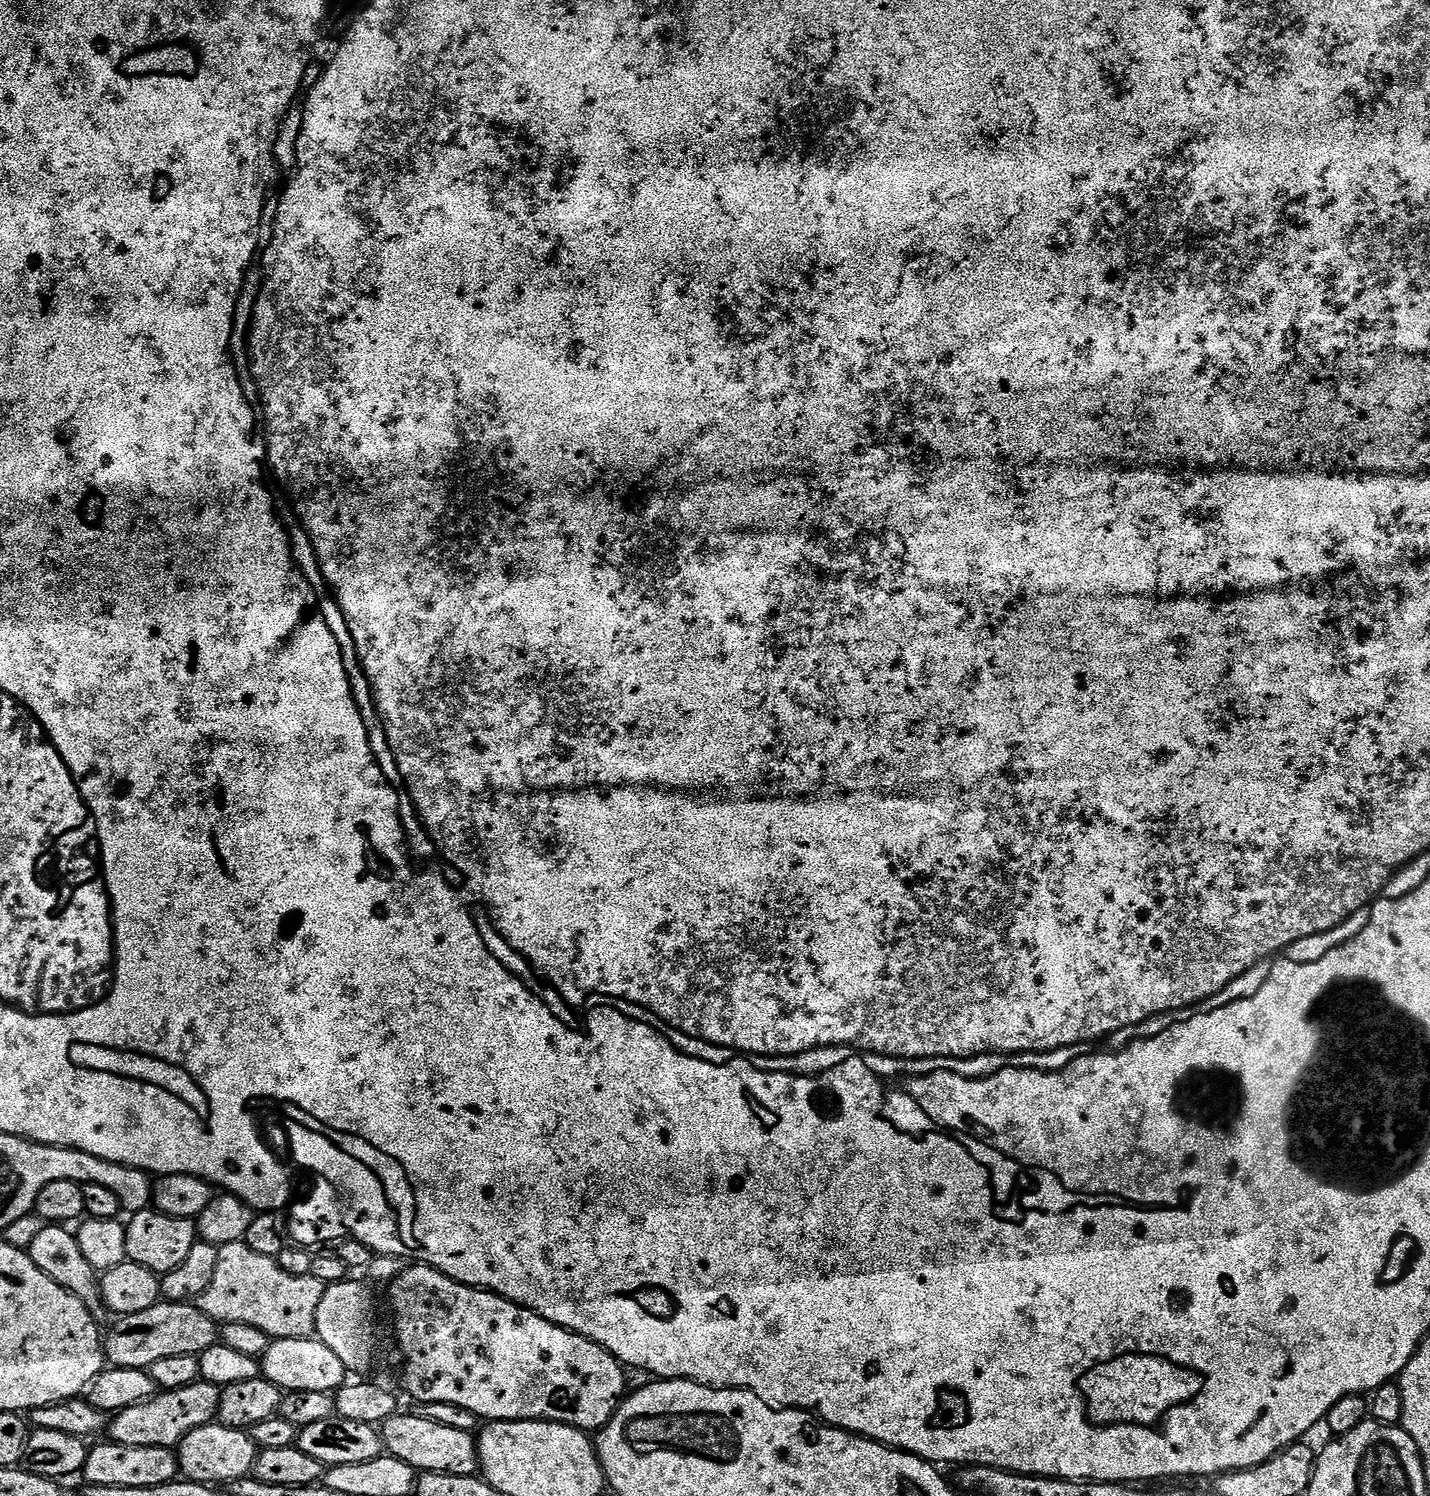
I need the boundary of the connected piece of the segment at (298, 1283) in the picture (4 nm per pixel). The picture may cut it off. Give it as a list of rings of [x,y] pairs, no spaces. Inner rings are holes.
[[[227,1244],[220,1248],[214,1282],[200,1296],[198,1307],[221,1325],[242,1322],[258,1326],[272,1340],[312,1338],[316,1336],[318,1302],[322,1302],[325,1287],[317,1276],[288,1274],[279,1259],[266,1258],[266,1254],[250,1250],[248,1244]]]

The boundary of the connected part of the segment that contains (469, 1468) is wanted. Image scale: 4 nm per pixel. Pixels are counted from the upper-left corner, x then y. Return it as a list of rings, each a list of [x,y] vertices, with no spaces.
[[[397,1414],[384,1421],[379,1429],[384,1440],[384,1452],[398,1458],[416,1469],[417,1473],[445,1472],[459,1476],[477,1475],[480,1467],[480,1449],[475,1435],[463,1432],[452,1424],[439,1424],[424,1416],[403,1416]]]

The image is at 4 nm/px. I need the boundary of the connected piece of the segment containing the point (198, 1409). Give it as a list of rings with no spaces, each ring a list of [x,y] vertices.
[[[201,1379],[173,1392],[159,1391],[146,1402],[115,1413],[106,1429],[107,1439],[122,1446],[162,1446],[175,1449],[182,1438],[186,1438],[186,1434],[213,1423],[219,1417],[221,1391],[217,1384]]]

